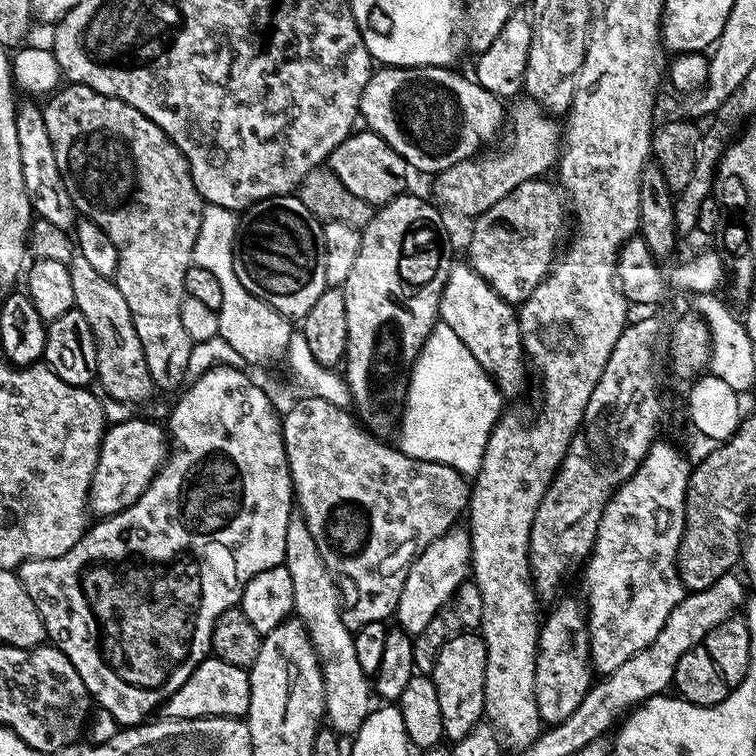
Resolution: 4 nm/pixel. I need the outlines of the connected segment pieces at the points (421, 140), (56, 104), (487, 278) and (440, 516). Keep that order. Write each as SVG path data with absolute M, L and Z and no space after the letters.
M380 66L373 71L372 77L366 82L366 90L362 90L362 98L360 99L360 115L359 119L364 120L366 123L367 131L376 132L380 135L389 146L396 151L402 159L404 159L409 169L415 170L416 168L420 172L429 172L429 174L435 174L446 170L450 166L454 166L458 162L463 160L473 159L477 155L476 152L483 144L488 144L496 136L496 131L499 128L503 129L506 124L506 108L503 108L501 97L490 94L486 90L482 90L482 86L477 84L475 79L469 78L468 80L464 76L459 76L458 73L452 72L451 67L446 68L393 68L391 66Z
M65 83L59 90L53 91L42 104L46 132L53 143L54 157L57 158L58 170L64 179L66 190L72 199L75 211L85 220L92 220L118 246L118 270L114 277L118 290L122 290L122 298L126 298L126 306L130 306L130 318L134 318L134 330L138 330L138 342L142 342L142 354L146 354L146 366L150 366L150 378L157 389L175 393L189 379L188 363L192 360L194 345L190 334L182 327L182 302L185 298L184 283L186 270L191 268L194 261L194 242L198 238L198 226L202 226L202 214L205 201L200 199L200 191L194 186L194 178L188 169L184 155L170 142L170 138L150 118L146 118L134 106L122 102L117 96L103 96L85 84Z
M548 178L522 182L522 186L514 186L514 190L506 194L506 198L494 202L494 206L475 217L473 224L476 225L472 228L467 259L480 277L510 305L519 306L526 298L530 298L530 294L534 294L534 290L552 270L554 257L557 255L556 240L565 239L566 200L561 189L553 181L552 184Z
M301 395L299 399L300 401L282 416L284 449L288 459L288 469L292 475L292 491L295 503L298 505L299 515L303 516L306 526L310 530L310 535L314 538L314 546L318 546L318 554L322 554L322 562L326 562L326 570L330 570L330 578L334 578L334 586L340 592L342 622L347 628L355 630L370 622L387 621L398 606L398 598L402 594L402 586L406 582L408 567L420 557L422 550L426 550L426 546L430 546L430 542L434 542L434 538L438 538L444 532L449 532L459 521L456 519L459 516L461 519L465 515L470 499L469 481L461 472L450 466L438 462L415 460L407 456L405 452L401 452L399 447L392 445L391 448L390 445L383 444L380 441L383 439L377 438L361 427L357 417L347 407L334 402L326 402L326 398L318 398L317 396Z

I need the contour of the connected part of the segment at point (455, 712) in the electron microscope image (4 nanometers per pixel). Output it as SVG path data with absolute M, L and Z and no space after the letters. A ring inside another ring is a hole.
M461 630L446 646L440 648L438 662L430 673L438 690L438 707L442 710L442 730L449 741L466 738L470 730L485 719L486 646L483 636L472 630Z

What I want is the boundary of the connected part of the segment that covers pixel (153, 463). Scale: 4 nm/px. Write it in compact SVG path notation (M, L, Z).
M141 418L111 425L100 443L100 461L92 479L90 493L91 511L101 512L99 515L107 518L132 505L148 489L169 452L170 444L161 425L159 428Z

